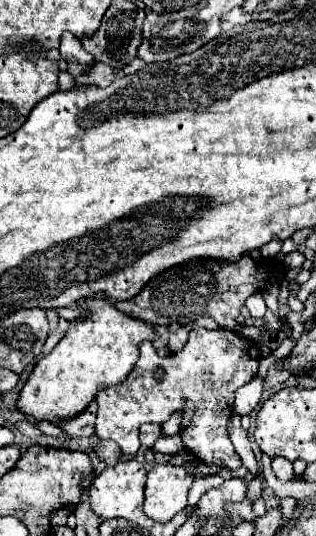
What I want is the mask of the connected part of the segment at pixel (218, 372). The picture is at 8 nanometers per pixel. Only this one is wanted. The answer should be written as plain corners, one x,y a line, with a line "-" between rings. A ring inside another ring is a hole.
197,327
189,333
187,345
167,357
159,357
157,349
149,341
143,341
139,349
139,361
129,373
129,379
97,393
95,401
99,405
99,411
95,421
95,433
101,439
115,441
123,449
123,453
135,455
137,429
143,423
165,423
173,411
185,411
185,419
179,431
185,449
195,453
203,463
219,463
231,471
237,471
243,463
229,439
227,421
233,413
235,389
257,375
257,343
229,329
211,331
205,327
-
157,367
165,369
165,377
161,381
153,377
153,371

